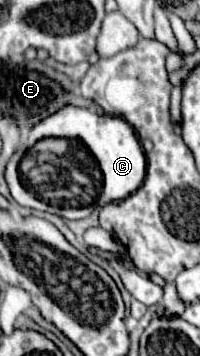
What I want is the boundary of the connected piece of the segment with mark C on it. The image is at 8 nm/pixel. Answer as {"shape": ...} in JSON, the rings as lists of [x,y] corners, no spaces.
{"shape":[[[66,106],[58,110],[56,114],[44,118],[38,122],[32,132],[30,132],[30,142],[38,142],[42,138],[68,138],[68,140],[80,140],[84,146],[90,150],[90,154],[96,158],[100,170],[102,170],[102,188],[96,192],[96,208],[124,200],[126,196],[134,194],[138,186],[144,180],[146,174],[146,156],[144,150],[140,148],[140,142],[132,130],[132,126],[116,116],[102,114],[98,116],[94,110],[88,108],[76,108],[76,106]]]}

